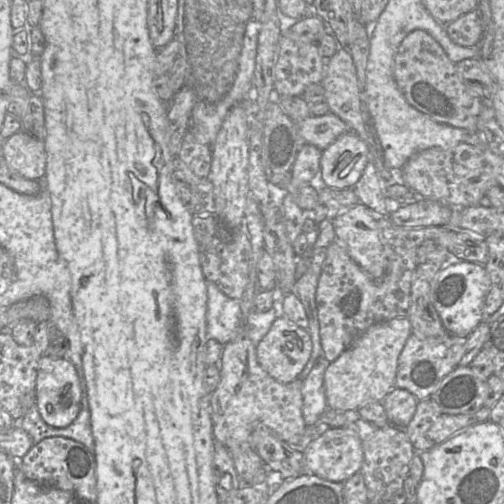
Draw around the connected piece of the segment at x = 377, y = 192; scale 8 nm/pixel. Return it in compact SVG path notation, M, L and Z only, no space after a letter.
M367 162L361 177L352 189L358 197L359 203L388 217L389 210L387 199L384 197L376 168L372 162Z

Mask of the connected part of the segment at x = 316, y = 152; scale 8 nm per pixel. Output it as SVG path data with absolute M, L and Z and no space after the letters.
M304 143L299 150L292 166L290 181L293 186L312 186L316 189L325 188L320 171L322 151L317 147Z

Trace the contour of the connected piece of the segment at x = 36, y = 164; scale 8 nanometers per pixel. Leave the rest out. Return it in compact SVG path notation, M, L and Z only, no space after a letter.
M24 130L17 131L3 144L2 156L15 173L32 180L44 177L46 152L43 140Z

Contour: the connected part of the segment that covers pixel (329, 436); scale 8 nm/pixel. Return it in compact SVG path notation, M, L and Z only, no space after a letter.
M347 427L328 428L303 453L304 473L340 483L358 473L364 460L361 439Z

